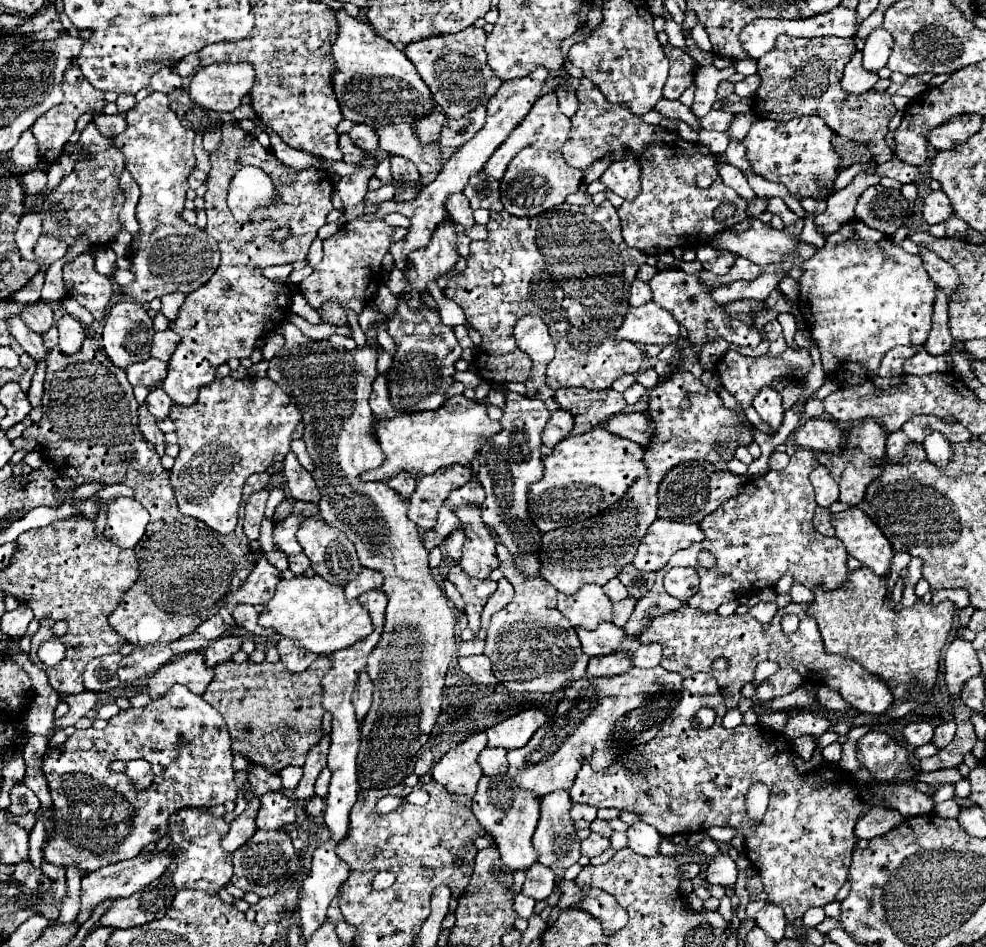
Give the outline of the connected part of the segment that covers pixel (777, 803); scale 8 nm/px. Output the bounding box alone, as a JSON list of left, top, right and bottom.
[568,673,864,923]

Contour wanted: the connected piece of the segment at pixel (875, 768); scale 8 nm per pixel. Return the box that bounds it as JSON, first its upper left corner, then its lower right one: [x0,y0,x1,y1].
[858,731,962,785]

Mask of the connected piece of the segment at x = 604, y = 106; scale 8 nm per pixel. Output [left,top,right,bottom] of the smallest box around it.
[562,79,746,255]

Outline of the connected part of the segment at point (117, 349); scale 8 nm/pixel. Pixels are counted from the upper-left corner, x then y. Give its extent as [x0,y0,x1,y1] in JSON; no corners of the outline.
[102,301,152,369]

